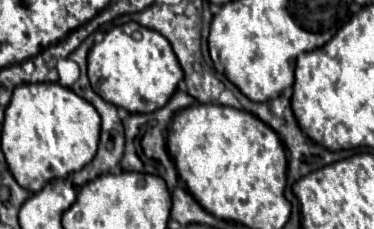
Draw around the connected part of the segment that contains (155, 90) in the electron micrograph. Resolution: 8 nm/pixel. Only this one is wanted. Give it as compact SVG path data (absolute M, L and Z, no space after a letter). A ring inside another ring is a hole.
M135 22L115 26L113 30L109 30L105 38L91 48L87 56L87 70L91 88L103 100L121 106L129 112L141 114L151 114L163 108L171 100L179 80L183 78L183 70L169 40L157 30L145 28ZM133 32L139 32L141 38L135 40L131 36Z

